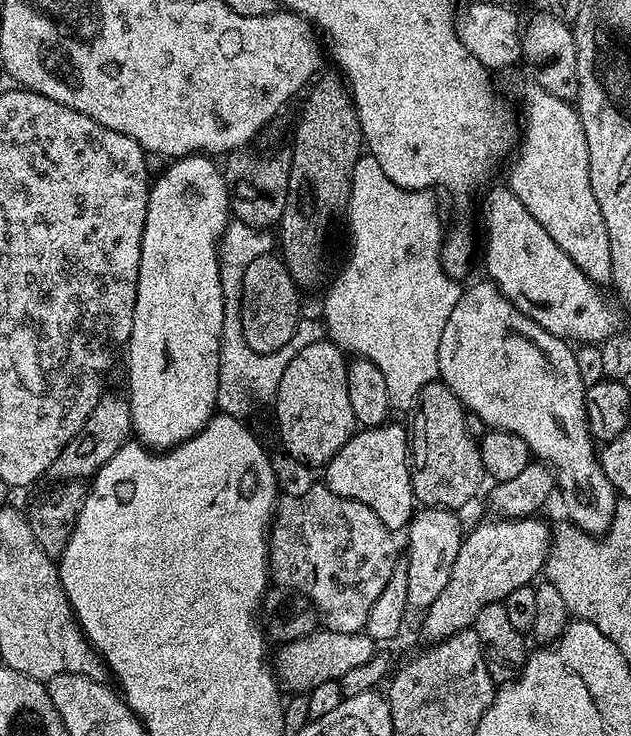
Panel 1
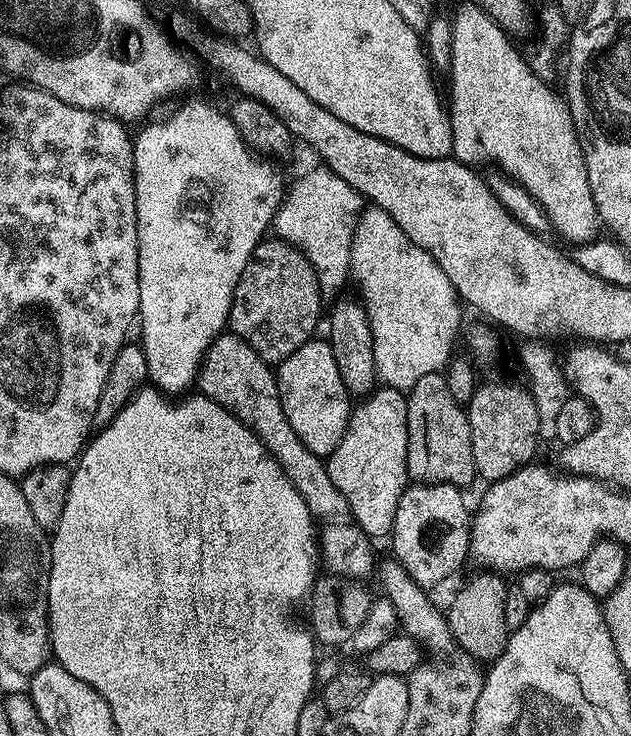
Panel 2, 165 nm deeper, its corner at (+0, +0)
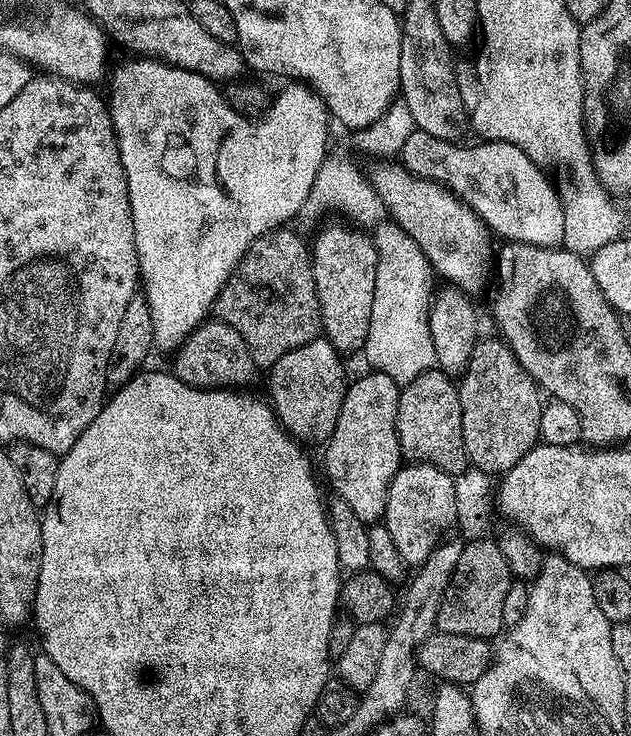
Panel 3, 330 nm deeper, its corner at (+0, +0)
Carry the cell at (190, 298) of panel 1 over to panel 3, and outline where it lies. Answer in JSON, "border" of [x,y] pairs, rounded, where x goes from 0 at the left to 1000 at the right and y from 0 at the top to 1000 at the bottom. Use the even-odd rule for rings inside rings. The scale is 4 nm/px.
{"border":[[[203,79],[184,94],[176,94],[177,132],[170,132],[171,151],[177,154],[177,170],[184,178],[187,204],[193,215],[193,226],[200,236],[200,253],[206,269],[206,285],[212,302],[212,329],[216,330],[216,349],[222,357],[222,376],[225,379],[235,413],[239,416],[244,454],[241,455],[246,471],[277,476],[304,450],[325,439],[338,423],[345,399],[352,389],[377,361],[377,356],[390,345],[390,340],[412,321],[423,315],[436,315],[439,310],[455,306],[475,287],[483,285],[488,266],[494,261],[499,242],[515,213],[523,207],[520,198],[520,163],[523,154],[513,135],[499,120],[480,111],[456,111],[444,126],[436,126],[434,135],[426,140],[425,151],[410,160],[371,149],[355,132],[353,124],[338,110],[328,109],[320,101],[307,101],[301,95],[277,92],[273,87],[261,87],[258,82],[239,79]]]}

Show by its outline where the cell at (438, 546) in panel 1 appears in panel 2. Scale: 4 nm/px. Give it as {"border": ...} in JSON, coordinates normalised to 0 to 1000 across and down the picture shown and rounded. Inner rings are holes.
{"border":[[[655,656],[637,671],[631,682],[631,698],[624,698],[624,715],[618,738],[621,738],[620,754],[643,774],[647,787],[664,793],[674,802],[685,802],[689,793],[710,788],[745,755],[748,730],[745,727],[745,690],[735,681],[737,670],[721,663],[716,658],[667,658]]]}

